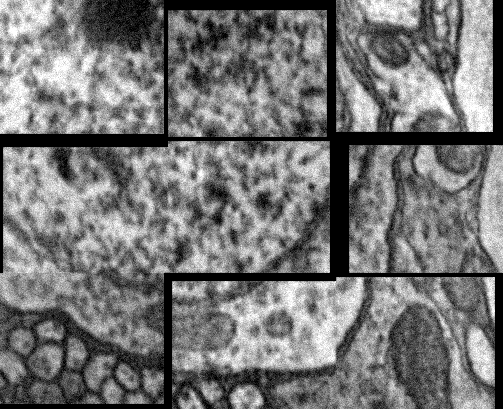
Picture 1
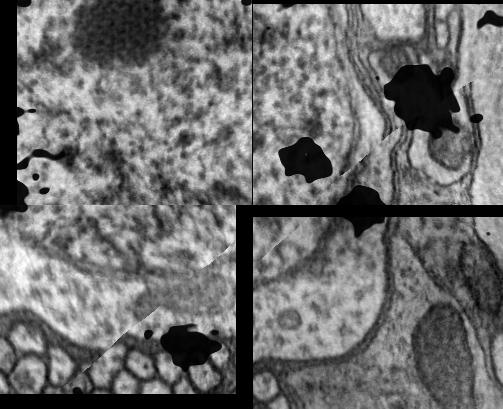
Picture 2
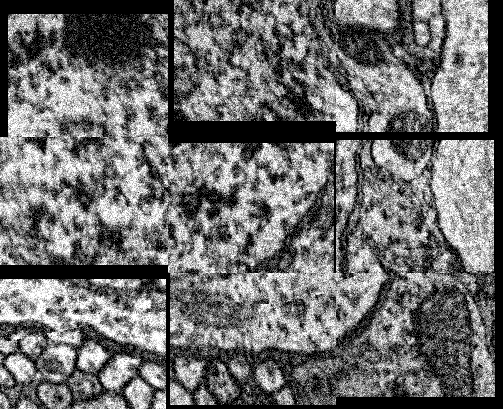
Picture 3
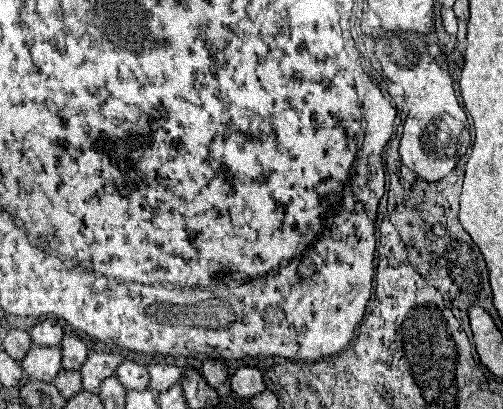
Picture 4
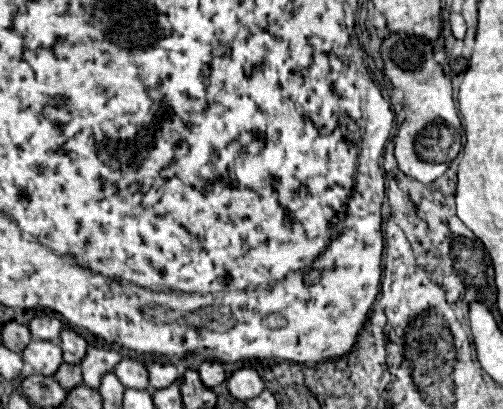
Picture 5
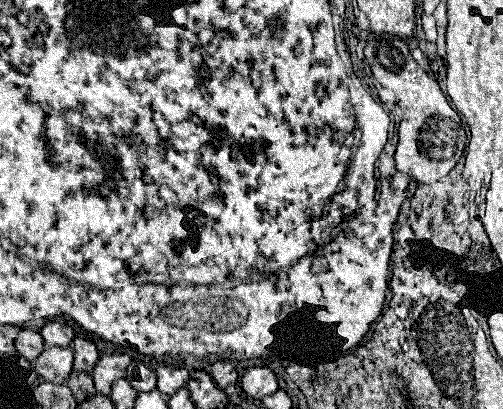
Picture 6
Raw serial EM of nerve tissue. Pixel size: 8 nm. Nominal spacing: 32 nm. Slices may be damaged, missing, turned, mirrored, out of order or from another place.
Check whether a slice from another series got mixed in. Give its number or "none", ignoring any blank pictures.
none

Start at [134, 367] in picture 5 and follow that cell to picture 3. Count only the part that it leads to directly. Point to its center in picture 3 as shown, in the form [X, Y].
[154, 373]

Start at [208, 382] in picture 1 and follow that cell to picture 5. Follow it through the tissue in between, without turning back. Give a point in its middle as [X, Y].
[212, 374]

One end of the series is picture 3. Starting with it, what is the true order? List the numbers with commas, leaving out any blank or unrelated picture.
3, 2, 1, 6, 4, 5

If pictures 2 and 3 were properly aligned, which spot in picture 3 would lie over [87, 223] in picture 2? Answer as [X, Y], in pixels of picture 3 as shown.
[111, 238]

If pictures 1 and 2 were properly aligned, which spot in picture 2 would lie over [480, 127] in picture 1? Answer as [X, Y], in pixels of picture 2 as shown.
[494, 137]

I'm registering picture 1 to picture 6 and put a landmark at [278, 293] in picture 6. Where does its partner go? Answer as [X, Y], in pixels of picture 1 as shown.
[266, 305]

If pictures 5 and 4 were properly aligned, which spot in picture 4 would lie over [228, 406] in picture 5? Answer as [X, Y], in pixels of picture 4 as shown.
[231, 404]

